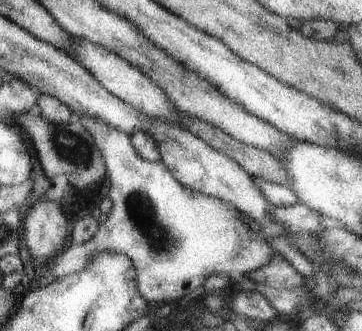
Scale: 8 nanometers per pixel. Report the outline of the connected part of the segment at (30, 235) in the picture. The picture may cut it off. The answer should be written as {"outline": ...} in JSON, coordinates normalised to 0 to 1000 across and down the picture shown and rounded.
{"outline":[[[124,592],[105,595],[64,659],[64,728],[91,804],[130,804],[180,737],[185,686],[171,625]]]}

